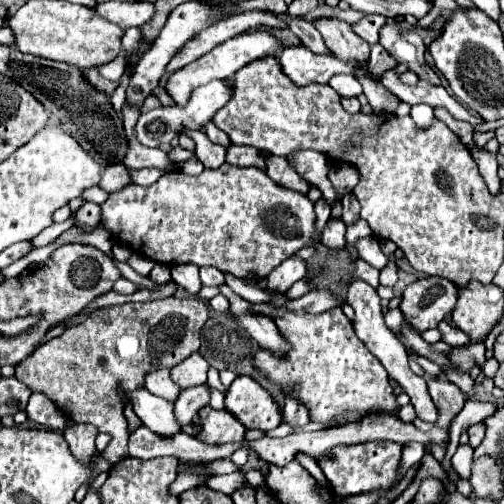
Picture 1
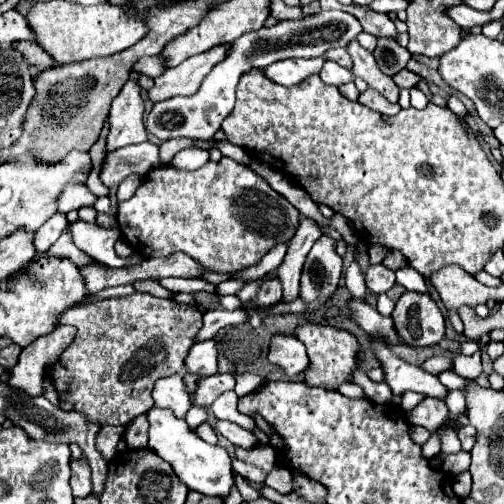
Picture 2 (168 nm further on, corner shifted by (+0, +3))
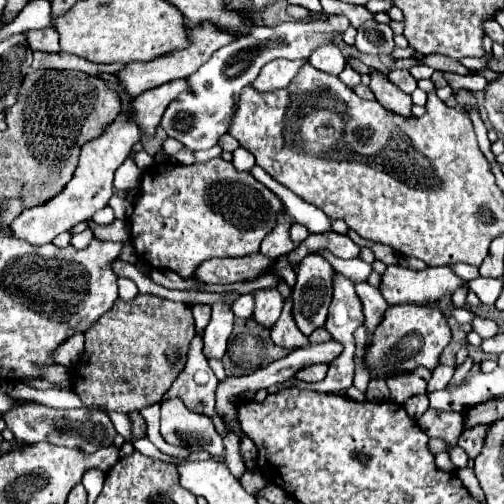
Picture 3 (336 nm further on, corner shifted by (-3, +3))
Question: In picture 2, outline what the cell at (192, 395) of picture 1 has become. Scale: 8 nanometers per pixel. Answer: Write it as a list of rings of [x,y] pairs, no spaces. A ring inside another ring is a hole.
[[[213,374],[209,378],[199,380],[199,388],[195,388],[195,392],[191,394],[191,400],[195,406],[211,406],[219,394],[223,394],[225,390],[231,390],[235,386],[235,378],[233,374]]]

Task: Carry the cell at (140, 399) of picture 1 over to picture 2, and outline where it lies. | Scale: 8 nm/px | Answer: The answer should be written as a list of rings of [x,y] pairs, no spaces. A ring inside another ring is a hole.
[[[153,406],[145,416],[149,420],[149,448],[173,466],[175,474],[189,490],[221,498],[229,494],[233,486],[231,456],[223,446],[211,446],[203,442],[183,418],[173,416],[173,412],[167,412],[167,408]]]

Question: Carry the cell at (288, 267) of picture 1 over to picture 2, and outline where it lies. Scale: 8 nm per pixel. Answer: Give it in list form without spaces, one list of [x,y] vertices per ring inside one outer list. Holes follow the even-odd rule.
[[[273,278],[273,280],[267,280],[261,284],[259,294],[255,296],[253,302],[259,306],[273,306],[281,300],[281,296],[283,296],[283,286],[279,284],[277,278]]]

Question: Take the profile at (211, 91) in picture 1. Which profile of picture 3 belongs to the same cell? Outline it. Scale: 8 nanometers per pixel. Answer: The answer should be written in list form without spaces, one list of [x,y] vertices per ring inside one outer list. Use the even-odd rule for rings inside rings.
[[[328,16],[328,18],[310,18],[302,22],[282,22],[278,26],[254,26],[248,36],[240,36],[238,40],[222,46],[212,54],[212,58],[202,64],[194,74],[190,74],[188,90],[182,92],[176,100],[166,108],[160,126],[164,132],[182,142],[184,148],[208,150],[218,144],[220,136],[224,136],[230,128],[232,116],[236,112],[238,96],[244,86],[250,86],[258,76],[260,68],[276,58],[308,58],[312,50],[322,44],[332,44],[332,36],[342,34],[350,22],[346,16]]]

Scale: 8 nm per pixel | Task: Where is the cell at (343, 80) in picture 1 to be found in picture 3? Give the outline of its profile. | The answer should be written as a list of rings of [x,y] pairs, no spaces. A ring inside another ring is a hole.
[[[324,44],[322,48],[318,48],[318,52],[312,52],[308,62],[314,68],[318,68],[322,72],[328,72],[328,74],[334,74],[334,76],[338,76],[346,66],[346,60],[344,60],[342,52],[334,44]]]

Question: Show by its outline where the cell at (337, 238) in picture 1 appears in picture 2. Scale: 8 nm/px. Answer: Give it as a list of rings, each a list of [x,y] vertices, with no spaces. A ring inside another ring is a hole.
[[[323,234],[311,248],[301,276],[299,296],[309,304],[309,310],[319,308],[335,292],[343,274],[343,260],[335,250],[337,240]]]

